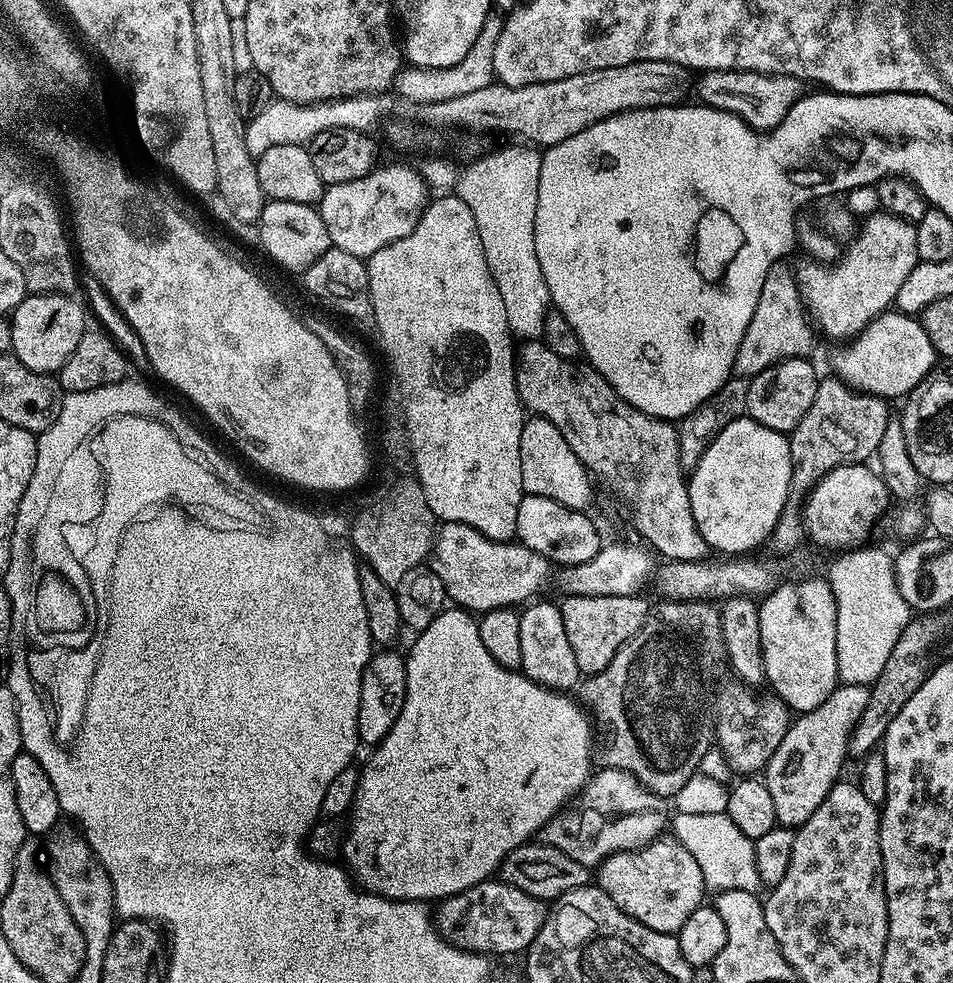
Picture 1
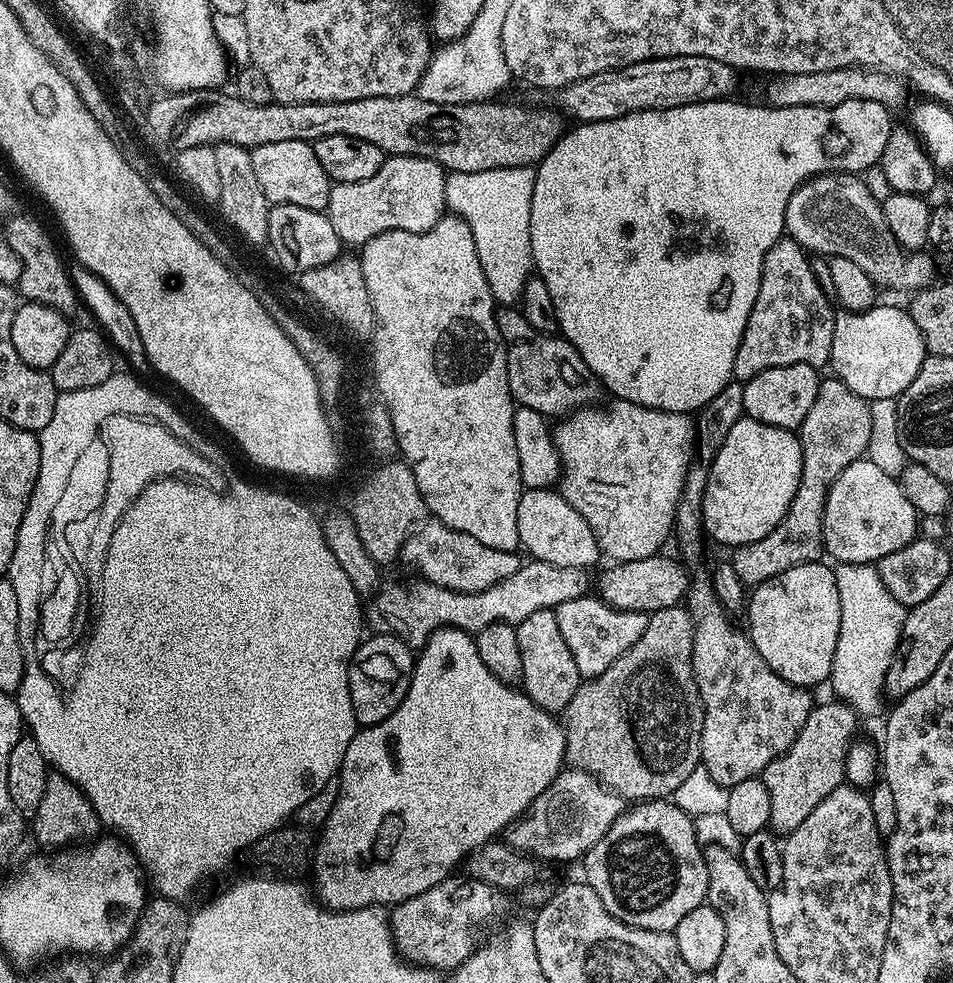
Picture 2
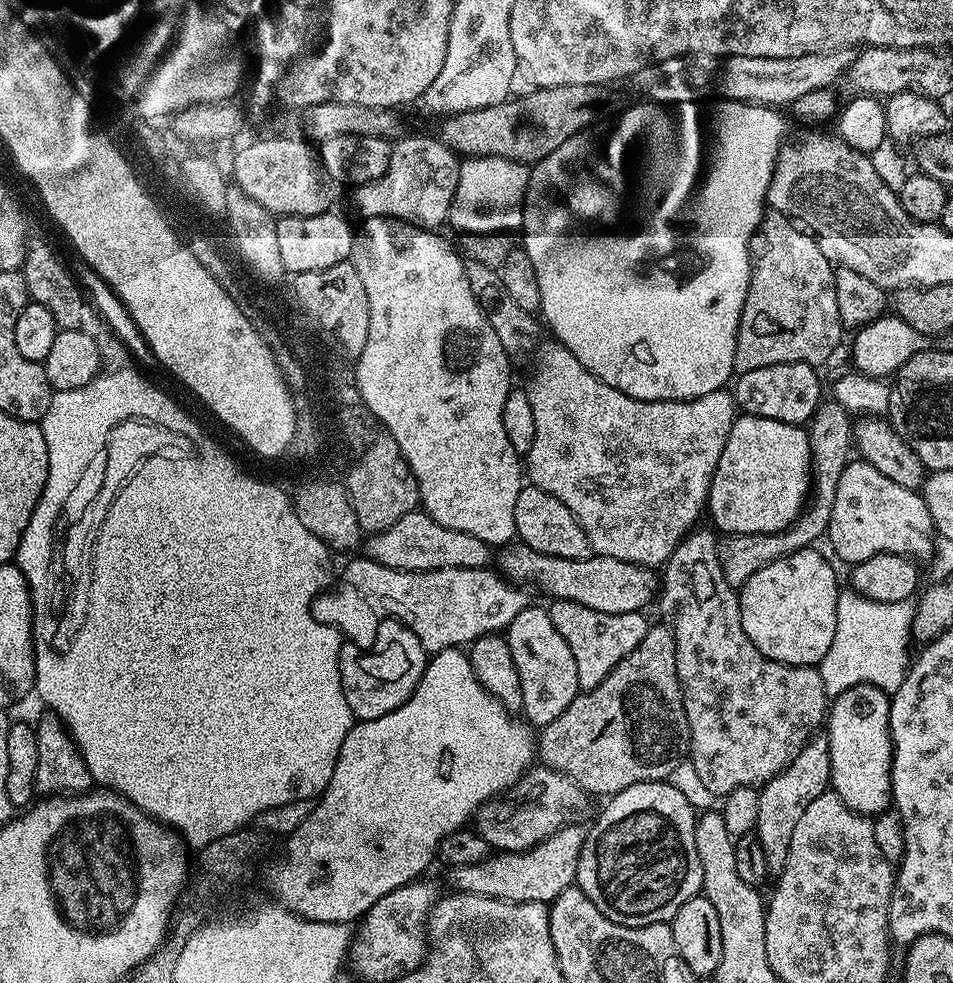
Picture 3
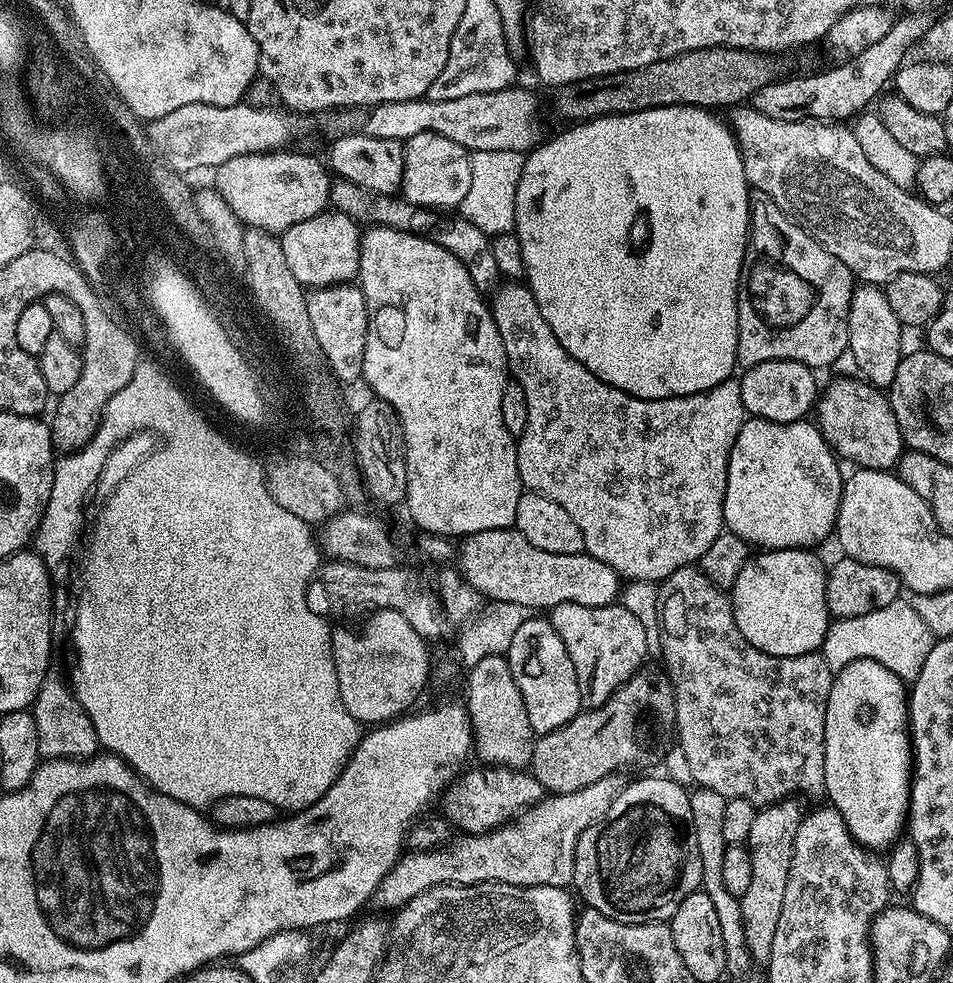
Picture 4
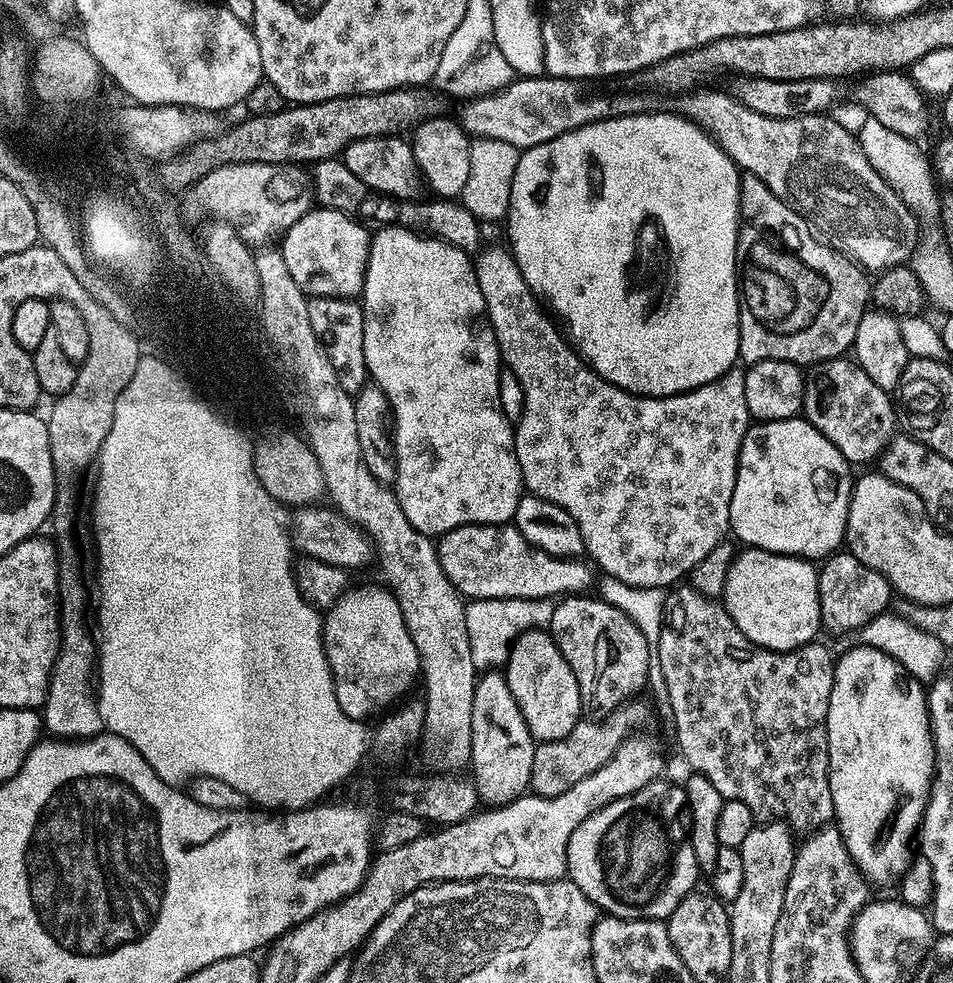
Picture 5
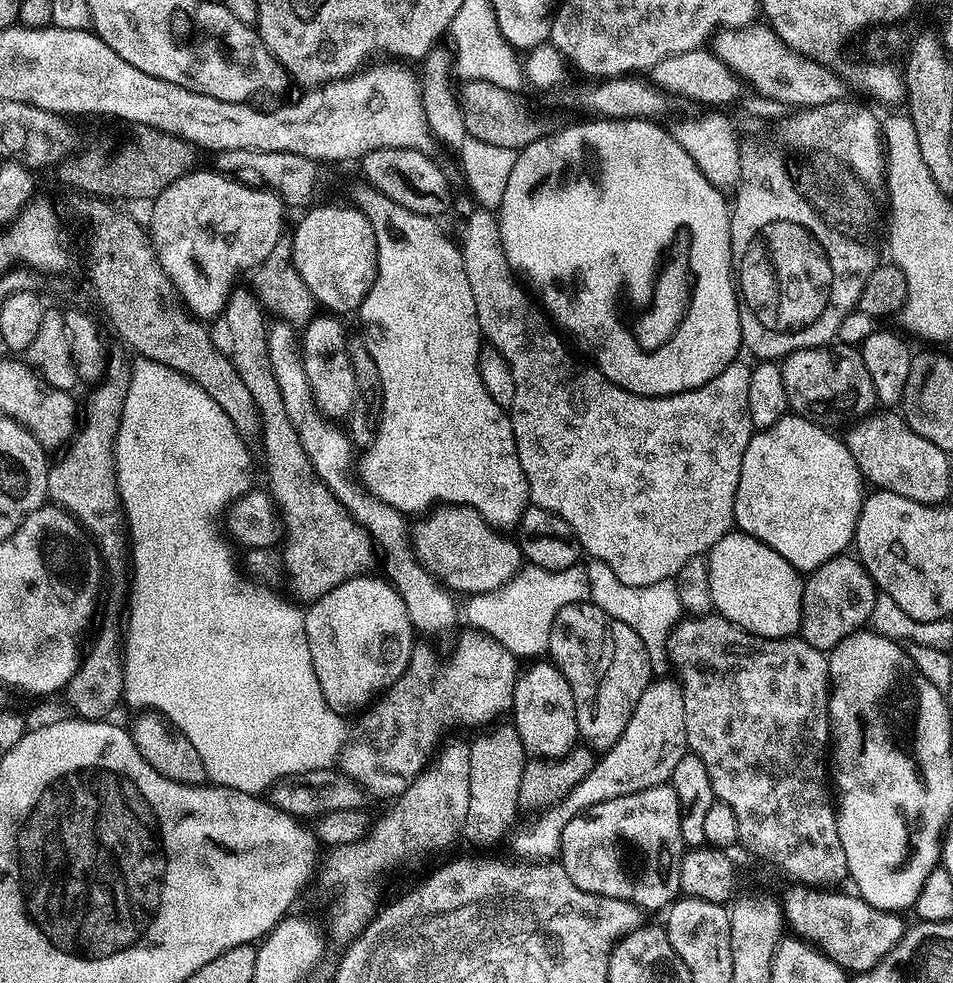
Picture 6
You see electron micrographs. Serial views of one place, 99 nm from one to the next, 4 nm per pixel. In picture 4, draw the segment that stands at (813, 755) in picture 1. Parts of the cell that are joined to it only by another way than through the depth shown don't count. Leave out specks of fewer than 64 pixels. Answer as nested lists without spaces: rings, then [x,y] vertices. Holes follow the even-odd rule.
[[[789,798],[769,804],[757,811],[746,847],[750,854],[751,881],[746,894],[740,897],[742,922],[746,930],[746,946],[757,965],[767,965],[774,946],[774,930],[778,930],[778,914],[782,914],[782,898],[786,898],[786,882],[794,854],[794,842],[800,829],[802,811],[799,799]]]

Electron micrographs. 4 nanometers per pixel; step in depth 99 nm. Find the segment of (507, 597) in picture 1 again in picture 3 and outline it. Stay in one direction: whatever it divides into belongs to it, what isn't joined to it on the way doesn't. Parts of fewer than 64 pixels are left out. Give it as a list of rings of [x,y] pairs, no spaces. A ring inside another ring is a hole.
[[[417,510],[410,514],[402,514],[394,526],[390,526],[381,532],[371,533],[366,540],[366,556],[382,566],[397,568],[400,571],[429,572],[430,570],[446,570],[447,568],[488,568],[493,563],[493,549],[482,538],[474,538],[474,534],[462,534],[462,530],[450,530],[434,518],[430,518],[427,512]]]

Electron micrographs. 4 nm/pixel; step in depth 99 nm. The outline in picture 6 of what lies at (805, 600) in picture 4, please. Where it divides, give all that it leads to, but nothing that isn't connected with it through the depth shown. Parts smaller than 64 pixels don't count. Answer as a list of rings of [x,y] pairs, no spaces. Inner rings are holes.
[[[733,530],[713,546],[706,559],[711,574],[712,606],[719,615],[767,640],[783,640],[799,633],[805,577],[782,554],[758,538]]]

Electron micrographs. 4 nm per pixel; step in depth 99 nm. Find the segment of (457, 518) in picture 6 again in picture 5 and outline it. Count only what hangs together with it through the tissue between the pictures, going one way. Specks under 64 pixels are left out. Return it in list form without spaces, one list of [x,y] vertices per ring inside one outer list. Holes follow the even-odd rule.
[[[515,523],[507,524],[463,524],[439,537],[436,549],[446,578],[459,590],[460,595],[469,601],[480,599],[538,599],[558,598],[563,594],[580,594],[592,580],[593,569],[580,564],[579,559],[562,560],[542,550],[533,548],[516,529]]]

